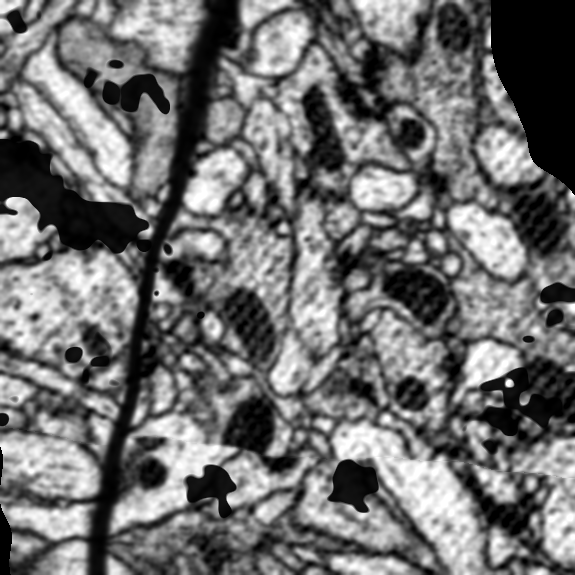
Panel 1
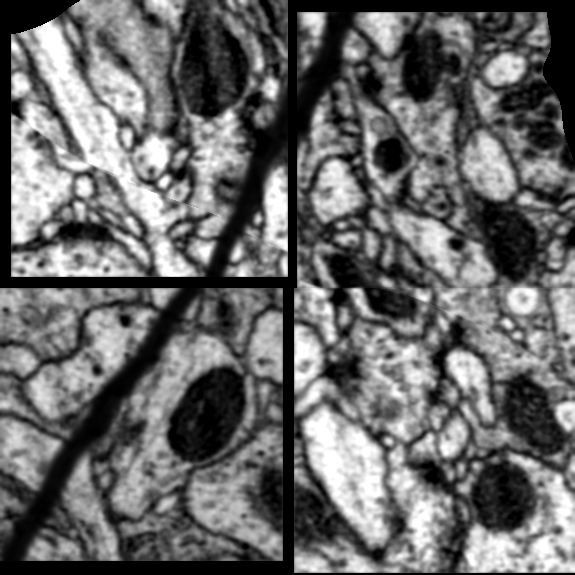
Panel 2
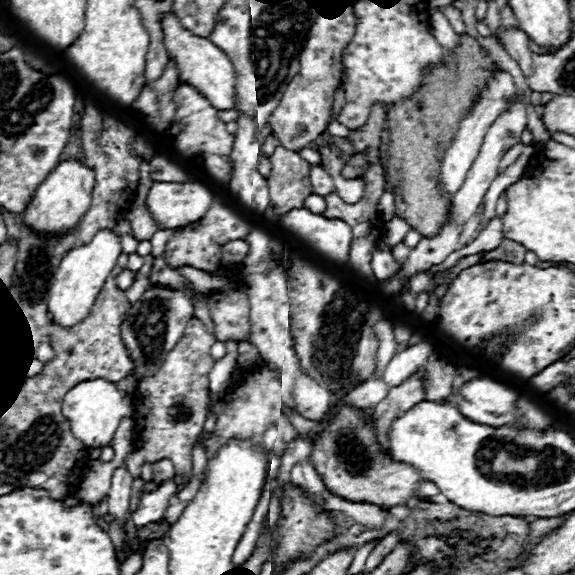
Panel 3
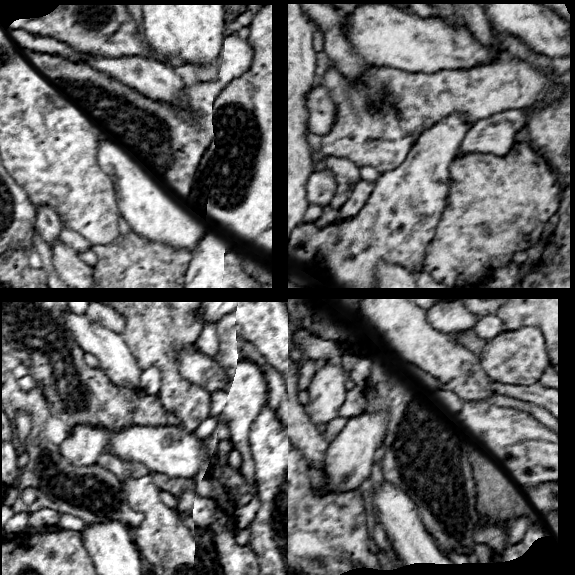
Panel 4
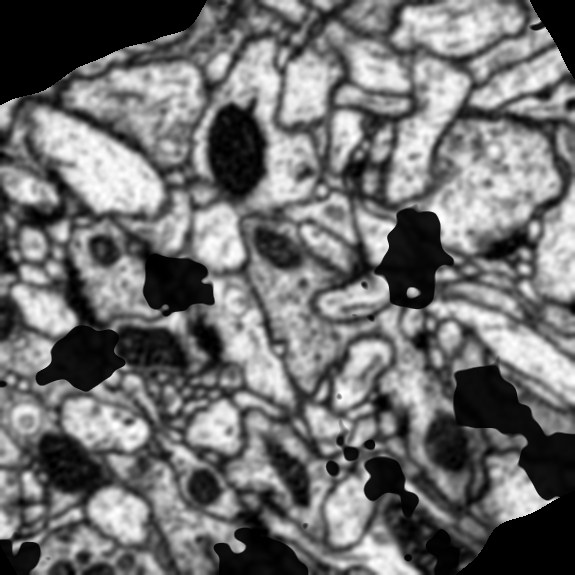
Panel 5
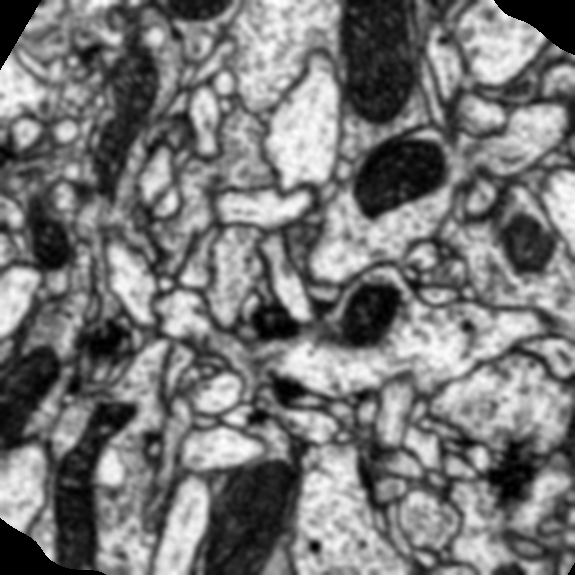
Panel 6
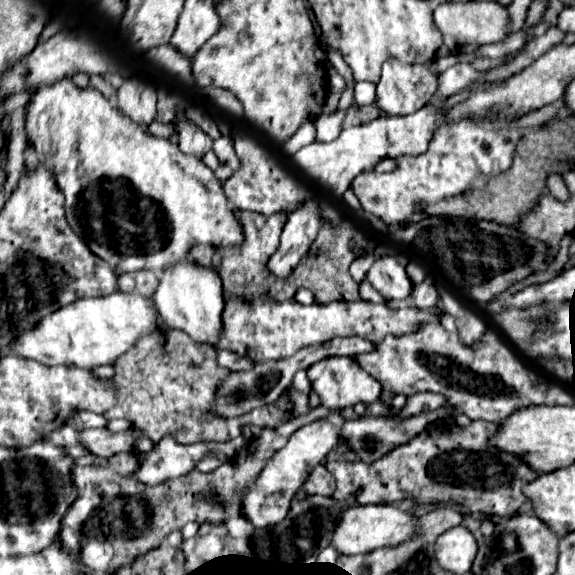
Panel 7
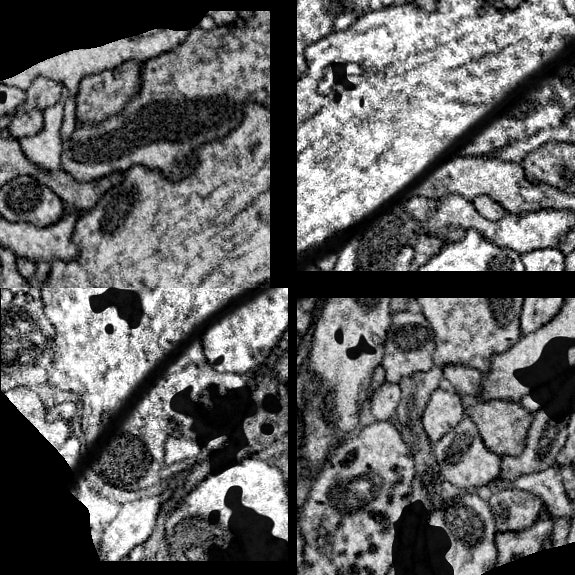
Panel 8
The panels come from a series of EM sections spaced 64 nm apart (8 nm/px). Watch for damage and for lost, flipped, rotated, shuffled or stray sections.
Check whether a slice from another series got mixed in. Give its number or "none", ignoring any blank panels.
8

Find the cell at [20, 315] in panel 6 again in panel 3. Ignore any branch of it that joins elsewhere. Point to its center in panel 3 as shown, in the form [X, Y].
[60, 201]

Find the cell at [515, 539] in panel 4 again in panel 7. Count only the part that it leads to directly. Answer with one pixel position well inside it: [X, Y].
[557, 190]

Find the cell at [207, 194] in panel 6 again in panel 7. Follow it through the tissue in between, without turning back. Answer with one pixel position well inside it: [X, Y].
[166, 385]

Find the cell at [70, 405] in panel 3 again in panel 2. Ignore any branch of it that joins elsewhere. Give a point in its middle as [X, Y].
[471, 374]

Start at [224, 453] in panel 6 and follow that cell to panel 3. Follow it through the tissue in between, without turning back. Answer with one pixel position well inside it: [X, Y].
[199, 64]

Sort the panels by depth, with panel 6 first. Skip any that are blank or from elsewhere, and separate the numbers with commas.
6, 4, 7, 2, 5, 1, 3

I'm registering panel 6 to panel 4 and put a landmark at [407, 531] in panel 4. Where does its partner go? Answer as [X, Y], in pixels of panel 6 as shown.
[181, 539]

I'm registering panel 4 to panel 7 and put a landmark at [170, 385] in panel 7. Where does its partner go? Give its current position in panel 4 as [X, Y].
[137, 277]

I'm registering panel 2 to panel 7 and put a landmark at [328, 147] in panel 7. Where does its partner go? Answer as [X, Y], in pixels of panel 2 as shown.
[140, 218]

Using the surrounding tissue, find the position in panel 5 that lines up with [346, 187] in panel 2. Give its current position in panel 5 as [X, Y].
[220, 440]

